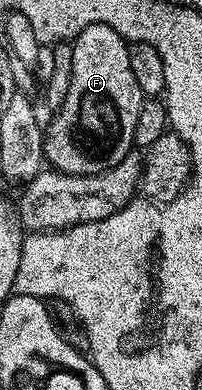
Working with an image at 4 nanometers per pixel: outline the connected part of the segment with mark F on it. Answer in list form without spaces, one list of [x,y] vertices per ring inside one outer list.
[[[91,25],[71,42],[72,70],[70,91],[59,109],[51,114],[52,122],[44,129],[44,159],[55,172],[70,175],[94,175],[122,163],[134,149],[134,127],[138,127],[138,111],[142,111],[145,95],[130,71],[129,42],[114,27]]]

